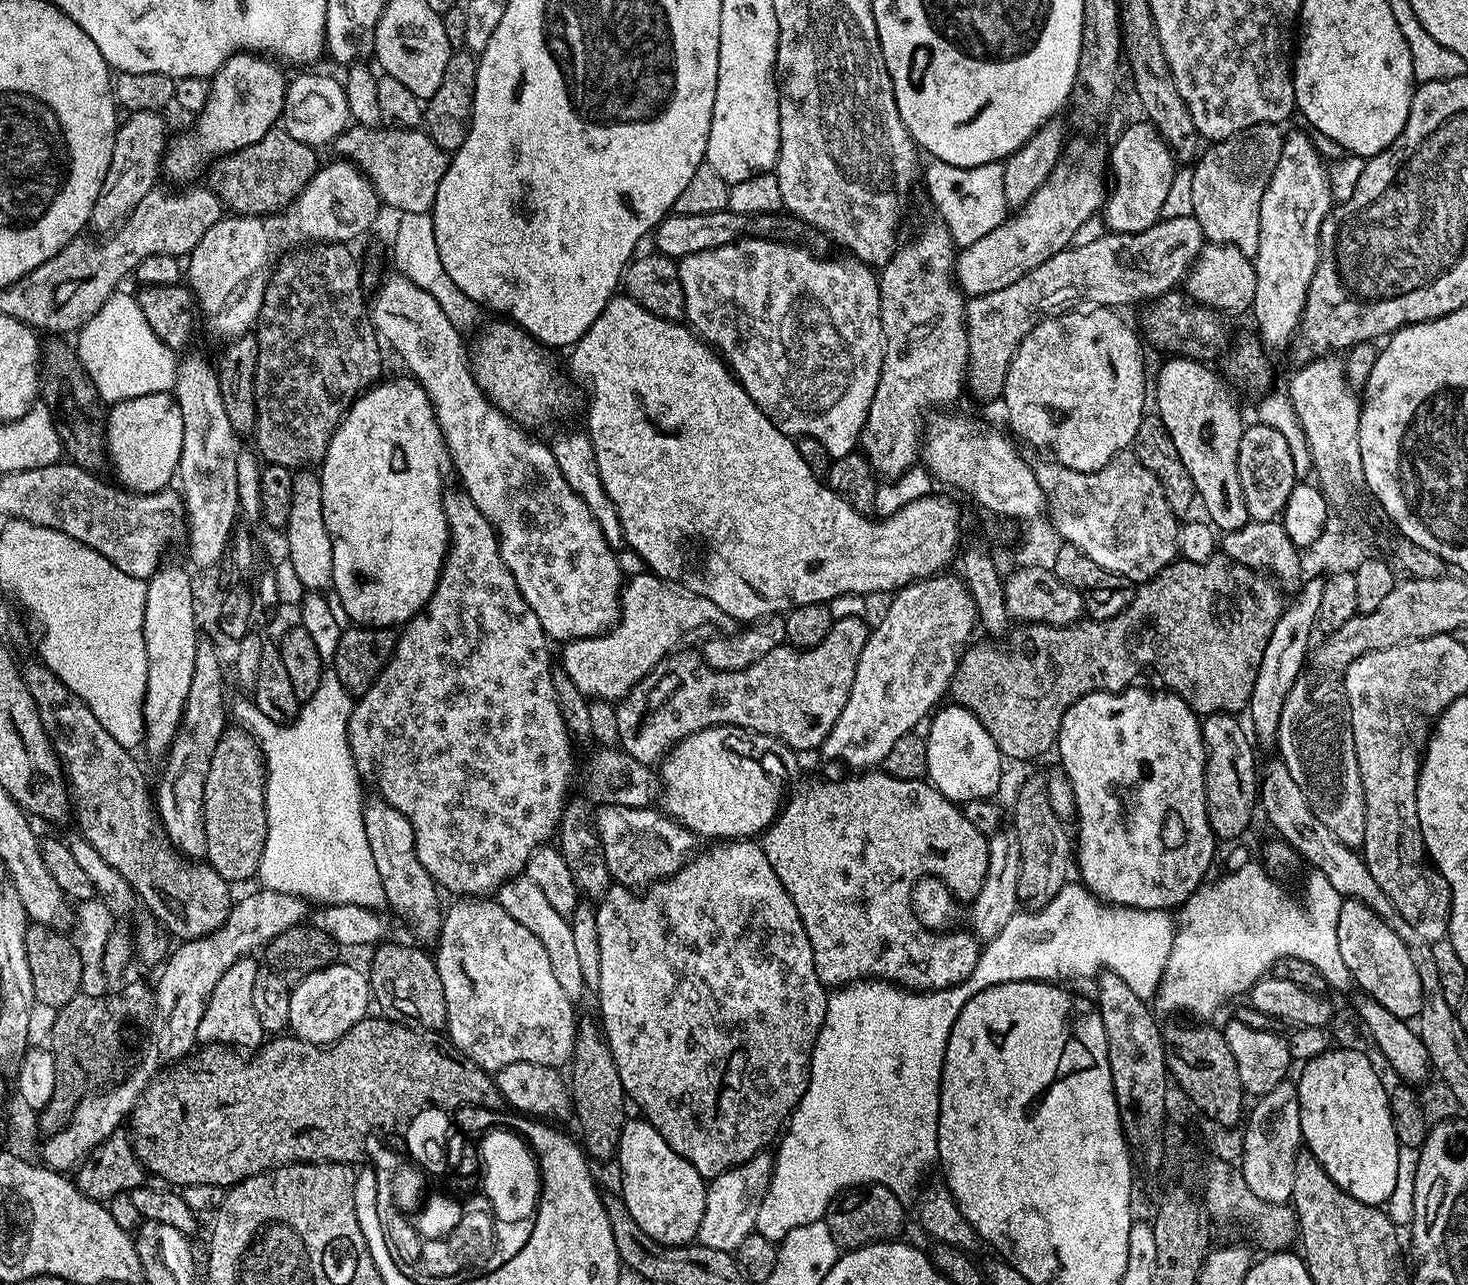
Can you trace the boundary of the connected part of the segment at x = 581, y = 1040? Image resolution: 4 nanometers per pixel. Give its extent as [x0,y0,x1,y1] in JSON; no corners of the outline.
[570,1015,626,1161]

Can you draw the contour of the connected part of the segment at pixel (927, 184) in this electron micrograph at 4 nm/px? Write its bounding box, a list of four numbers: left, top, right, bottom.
[922,158,1009,249]

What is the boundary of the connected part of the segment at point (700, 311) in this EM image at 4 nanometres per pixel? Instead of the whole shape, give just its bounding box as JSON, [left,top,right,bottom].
[679,238,875,458]

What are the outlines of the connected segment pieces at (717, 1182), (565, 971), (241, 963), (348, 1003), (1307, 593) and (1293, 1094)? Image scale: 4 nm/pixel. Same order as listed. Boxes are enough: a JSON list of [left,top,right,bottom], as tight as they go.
[[696,1153,774,1254],[494,874,584,990],[197,956,266,1048],[288,962,370,1046],[1246,578,1318,744],[1238,1082,1302,1204]]

